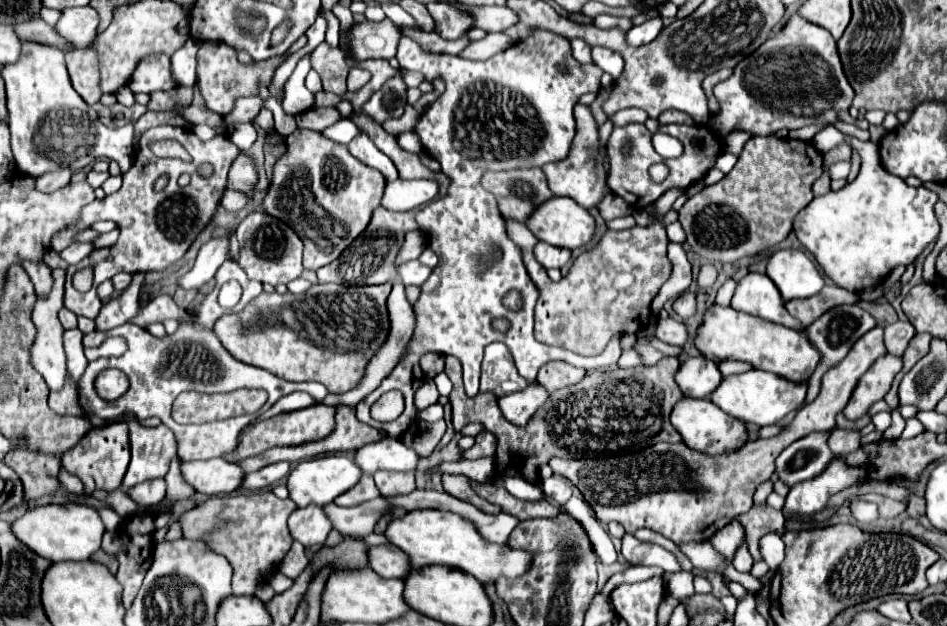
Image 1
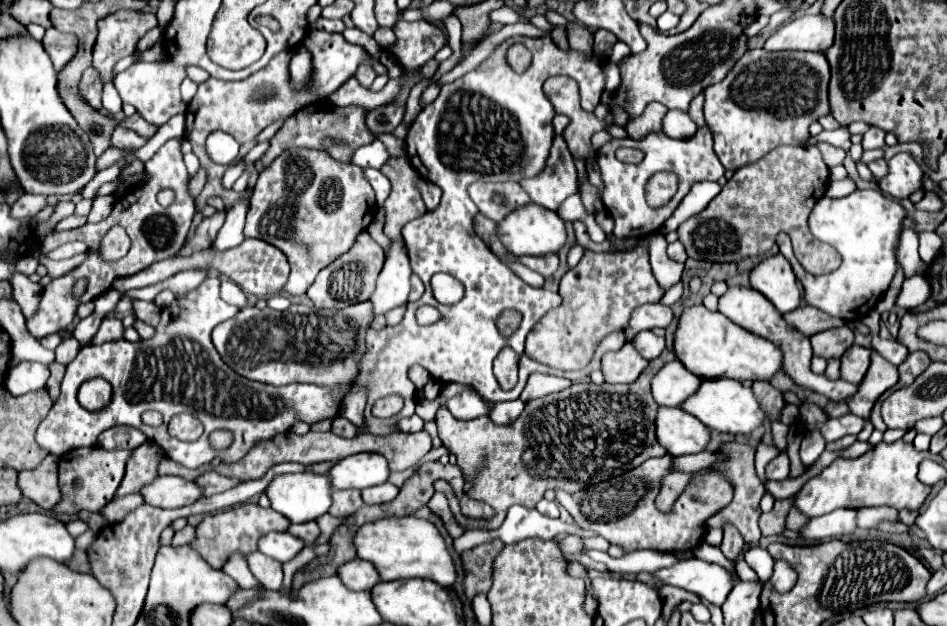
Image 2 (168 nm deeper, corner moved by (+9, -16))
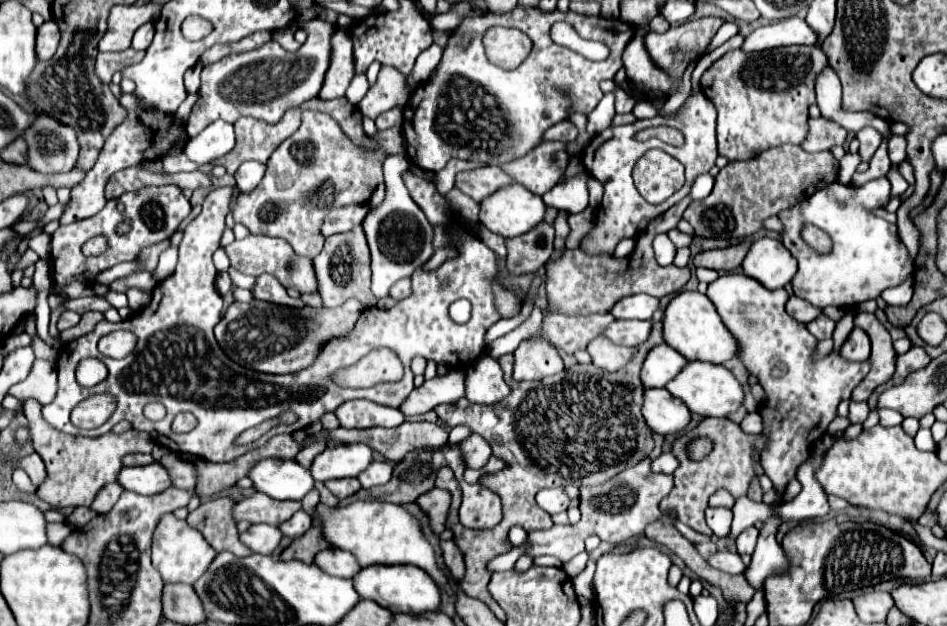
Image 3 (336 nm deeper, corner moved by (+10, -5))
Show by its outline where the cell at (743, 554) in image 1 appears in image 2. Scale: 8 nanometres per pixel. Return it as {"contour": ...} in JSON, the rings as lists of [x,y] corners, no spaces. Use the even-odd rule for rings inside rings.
{"contour":[[[725,524],[723,526],[723,542],[721,542],[721,552],[725,554],[725,558],[735,560],[741,552],[743,552],[743,536],[739,534],[739,530],[733,524]]]}

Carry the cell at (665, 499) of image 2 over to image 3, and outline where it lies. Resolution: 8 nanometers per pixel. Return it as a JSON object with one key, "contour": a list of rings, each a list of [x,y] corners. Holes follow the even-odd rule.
{"contour":[[[708,417],[704,419],[696,429],[688,431],[684,437],[676,439],[672,445],[674,455],[680,459],[680,467],[674,471],[674,489],[670,491],[668,497],[664,497],[660,501],[660,509],[662,511],[672,511],[676,515],[676,519],[680,519],[682,523],[686,523],[688,527],[692,527],[698,533],[710,535],[708,525],[704,521],[704,511],[708,507],[708,499],[712,493],[716,493],[716,489],[726,489],[732,493],[734,499],[748,495],[750,483],[756,477],[754,473],[754,453],[762,453],[768,445],[768,437],[764,433],[760,435],[748,435],[740,429],[740,425],[732,423],[730,419],[716,419],[716,417]],[[696,437],[708,437],[712,441],[712,451],[700,459],[700,461],[692,461],[688,457],[688,445],[692,439]]]}

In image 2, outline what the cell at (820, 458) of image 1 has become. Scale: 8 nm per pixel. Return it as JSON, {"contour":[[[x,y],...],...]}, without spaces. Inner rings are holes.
{"contour":[[[809,432],[801,442],[801,460],[809,466],[821,456],[823,450],[825,450],[823,436],[819,432]]]}

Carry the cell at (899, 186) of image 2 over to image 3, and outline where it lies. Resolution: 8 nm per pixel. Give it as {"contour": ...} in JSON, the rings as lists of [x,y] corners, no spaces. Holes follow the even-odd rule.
{"contour":[[[892,165],[890,173],[888,173],[888,181],[890,181],[890,185],[892,185],[892,195],[902,195],[902,193],[908,189],[906,179],[904,179],[904,177],[900,175],[900,171],[898,171],[898,165]]]}

